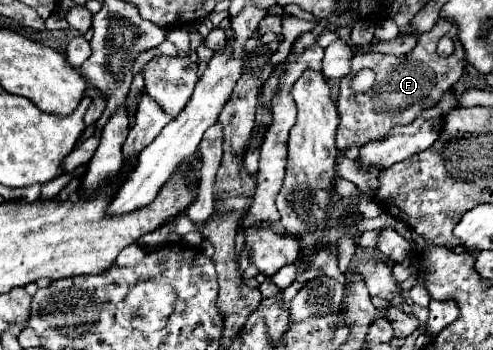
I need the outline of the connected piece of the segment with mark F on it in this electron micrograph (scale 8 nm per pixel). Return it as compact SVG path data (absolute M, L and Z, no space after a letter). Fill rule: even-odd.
M439 19L431 31L419 35L419 41L411 53L403 57L383 53L357 53L351 59L351 65L353 65L351 75L341 79L339 95L341 123L337 129L337 147L345 157L359 159L359 149L363 145L367 145L369 141L377 141L379 137L385 137L385 133L395 125L411 123L415 115L435 105L439 97L459 81L467 61L463 45L457 39L457 27L447 19ZM445 33L455 37L455 53L447 59L437 55L437 41ZM365 67L375 71L375 83L365 93L355 93L351 89L351 79Z

